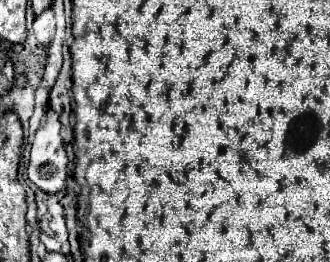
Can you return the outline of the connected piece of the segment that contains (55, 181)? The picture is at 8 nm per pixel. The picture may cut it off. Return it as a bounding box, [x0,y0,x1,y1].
[28,108,66,194]

